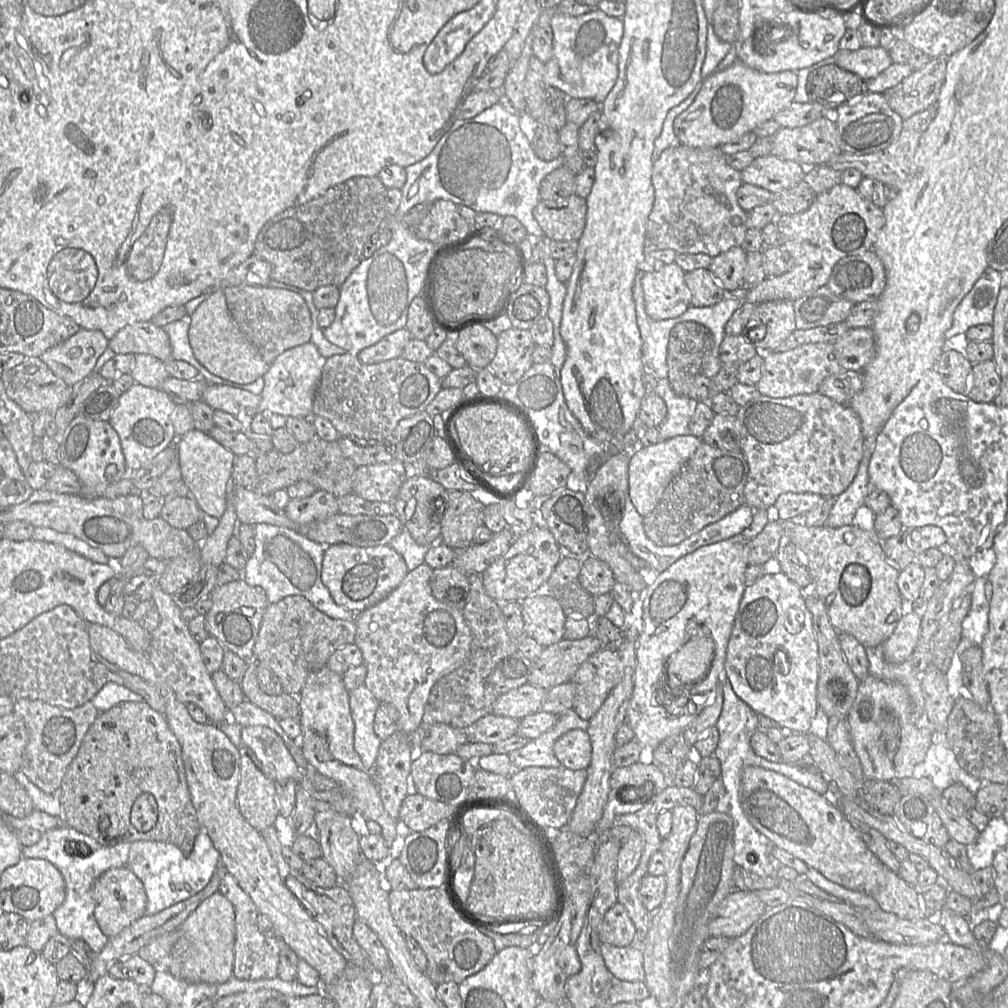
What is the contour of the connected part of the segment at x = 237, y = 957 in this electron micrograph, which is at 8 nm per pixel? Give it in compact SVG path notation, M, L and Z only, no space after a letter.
M227 872L221 879L218 891L232 903L235 911L233 975L243 980L278 977L280 940L282 939L278 936L267 936L258 930L257 918L260 913L250 896L239 886L230 873Z

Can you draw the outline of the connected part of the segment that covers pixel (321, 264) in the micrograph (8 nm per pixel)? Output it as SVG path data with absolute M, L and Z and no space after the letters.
M354 177L329 188L323 195L287 208L260 230L253 255L271 265L271 280L313 292L322 286L340 287L363 260L364 248L387 217L386 188L377 177Z

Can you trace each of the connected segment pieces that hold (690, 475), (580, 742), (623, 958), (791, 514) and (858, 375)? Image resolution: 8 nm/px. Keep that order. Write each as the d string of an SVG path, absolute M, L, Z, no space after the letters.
M702 441L665 488L653 510L643 517L643 527L647 537L660 546L678 544L707 525L719 521L740 506L747 505L745 504L744 488L748 473L749 466L741 451L719 449Z
M571 729L560 736L553 751L562 766L572 770L587 769L591 762L590 737L582 729Z
M601 944L600 951L607 969L617 979L626 982L644 981L643 952L628 947Z
M787 492L781 494L774 503L774 507L771 506L767 510L781 520L790 520L819 506L824 499L822 495L810 492Z
M846 370L826 377L820 384L818 393L847 405L863 386L863 372Z

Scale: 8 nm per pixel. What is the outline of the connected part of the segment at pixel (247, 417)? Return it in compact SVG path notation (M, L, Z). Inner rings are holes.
M207 384L201 400L214 410L228 412L245 426L250 426L252 418L259 413L261 397L247 390L220 384Z

